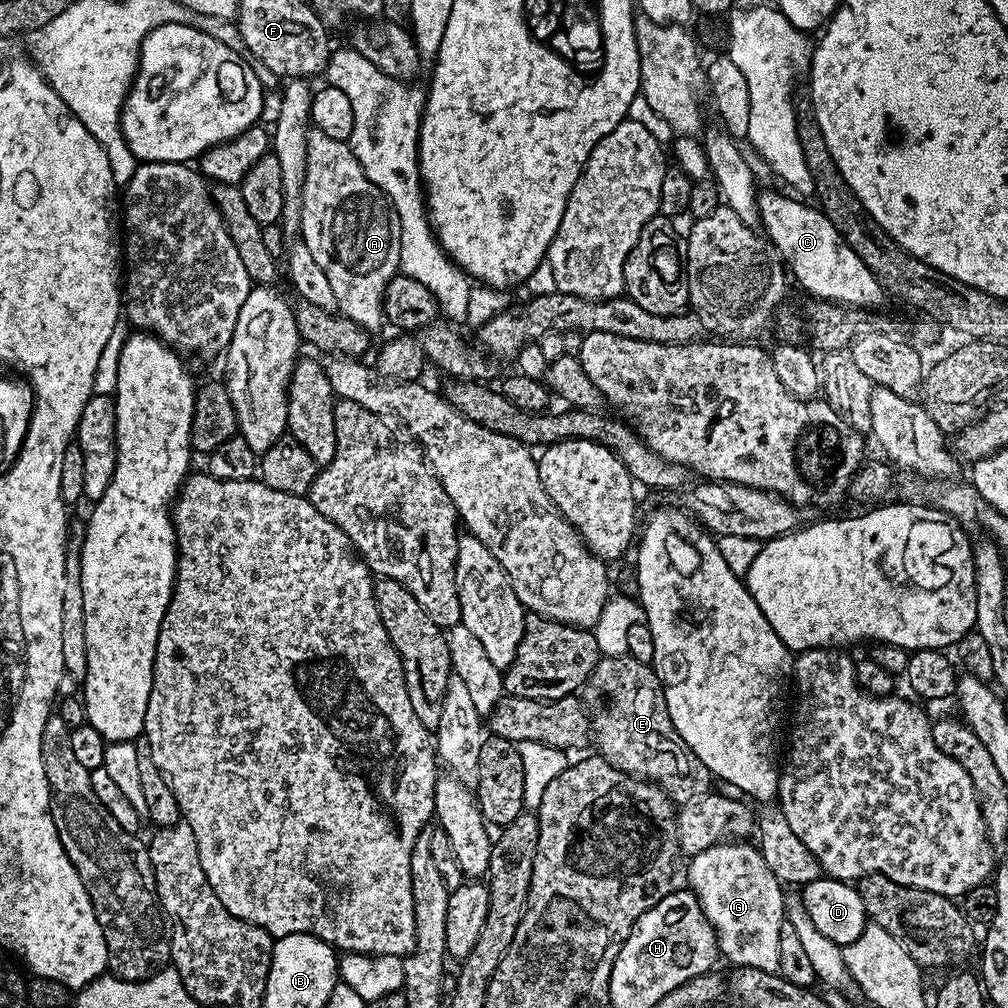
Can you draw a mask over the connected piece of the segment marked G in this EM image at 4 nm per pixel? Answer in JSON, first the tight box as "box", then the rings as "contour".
{"box":[687,842,785,973],"contour":[[[721,842],[702,850],[687,861],[688,884],[691,891],[700,899],[706,918],[716,931],[718,952],[732,963],[741,968],[757,968],[763,972],[779,973],[778,966],[778,934],[780,925],[785,923],[784,897],[785,889],[770,866],[762,858],[759,847],[750,846],[748,842]]]}

